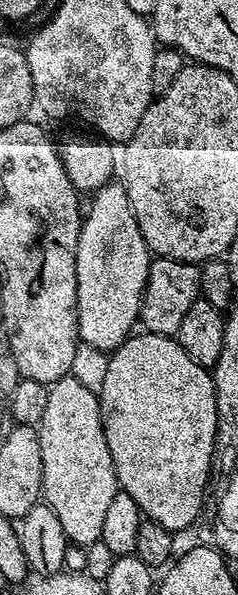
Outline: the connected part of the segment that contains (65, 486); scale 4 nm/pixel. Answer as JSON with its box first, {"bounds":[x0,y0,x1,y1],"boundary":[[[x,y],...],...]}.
{"bounds":[36,374,120,549],"boundary":[[[71,374],[57,379],[49,384],[48,406],[44,409],[44,417],[36,424],[36,430],[40,437],[40,458],[44,461],[42,499],[56,513],[69,542],[79,549],[90,547],[102,537],[105,513],[112,497],[116,497],[120,489],[112,465],[112,453],[108,453],[108,441],[104,437],[102,404],[99,396],[86,389]]]}

